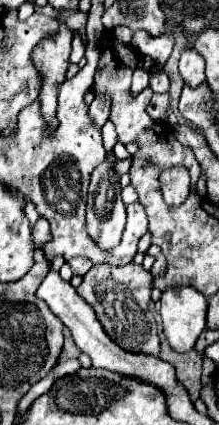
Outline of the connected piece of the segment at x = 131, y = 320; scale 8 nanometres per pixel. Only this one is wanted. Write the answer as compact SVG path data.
M127 263L123 267L117 265L93 265L87 275L83 277L83 283L77 287L77 293L93 307L93 311L99 315L99 321L105 329L105 333L123 349L135 351L135 353L159 353L159 337L157 337L157 325L149 311L149 301L143 299L143 285L151 283L151 273L143 269L143 265Z

